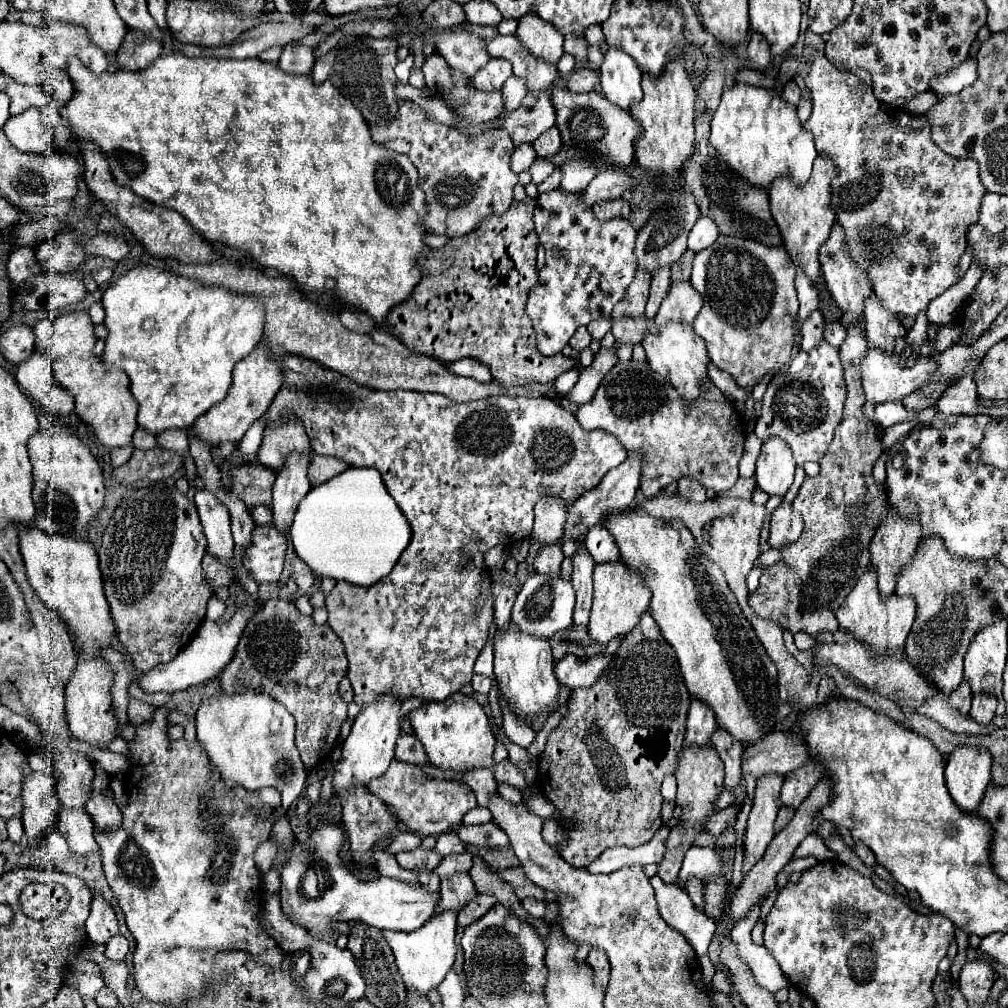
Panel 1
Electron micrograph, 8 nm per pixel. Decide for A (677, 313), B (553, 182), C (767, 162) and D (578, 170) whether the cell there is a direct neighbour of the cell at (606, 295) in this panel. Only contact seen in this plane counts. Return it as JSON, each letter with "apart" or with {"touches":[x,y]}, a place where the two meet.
{"A":"apart","B":{"touches":[549,191]},"C":"apart","D":{"touches":[566,192]}}

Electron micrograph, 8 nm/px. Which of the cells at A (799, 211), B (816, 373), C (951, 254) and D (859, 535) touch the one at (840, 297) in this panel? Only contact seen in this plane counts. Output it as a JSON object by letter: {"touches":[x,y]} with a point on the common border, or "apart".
{"A":{"touches":[820,247]},"B":"apart","C":{"touches":[853,258]},"D":{"touches":[854,325]}}

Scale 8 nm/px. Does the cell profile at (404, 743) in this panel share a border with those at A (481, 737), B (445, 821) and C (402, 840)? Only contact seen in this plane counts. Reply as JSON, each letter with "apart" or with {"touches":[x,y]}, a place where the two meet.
{"A":{"touches":[422,746]},"B":{"touches":[407,762]},"C":"apart"}

